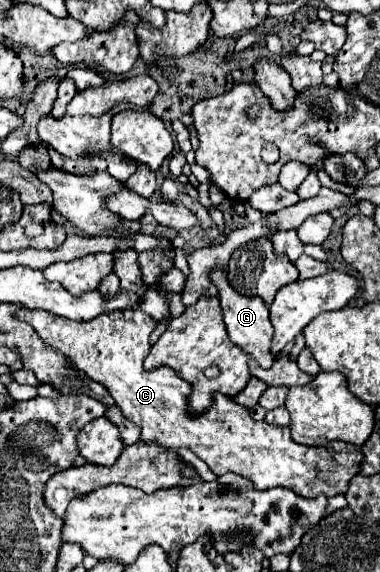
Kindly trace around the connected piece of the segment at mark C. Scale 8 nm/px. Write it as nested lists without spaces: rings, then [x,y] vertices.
[[[20,309],[16,317],[30,323],[46,347],[64,353],[74,367],[86,373],[92,381],[104,385],[124,417],[142,429],[142,441],[154,441],[166,449],[186,447],[218,477],[232,471],[252,479],[258,489],[288,487],[302,497],[316,497],[320,493],[332,497],[346,493],[350,479],[360,471],[362,453],[358,447],[344,441],[332,441],[328,447],[304,447],[292,441],[288,427],[254,421],[246,407],[222,393],[214,393],[208,411],[190,413],[188,399],[192,385],[188,381],[180,379],[170,367],[158,367],[154,371],[144,369],[150,335],[158,323],[154,323],[154,319],[142,309],[122,311],[122,315],[98,315],[86,323],[30,309]]]

